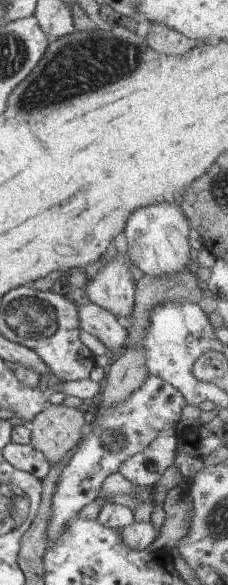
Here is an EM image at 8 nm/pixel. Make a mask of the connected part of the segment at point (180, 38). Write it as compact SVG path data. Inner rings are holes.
M150 23L146 37L147 45L156 52L162 52L166 56L186 54L196 47L196 41L180 34L177 30L165 27L160 23Z

